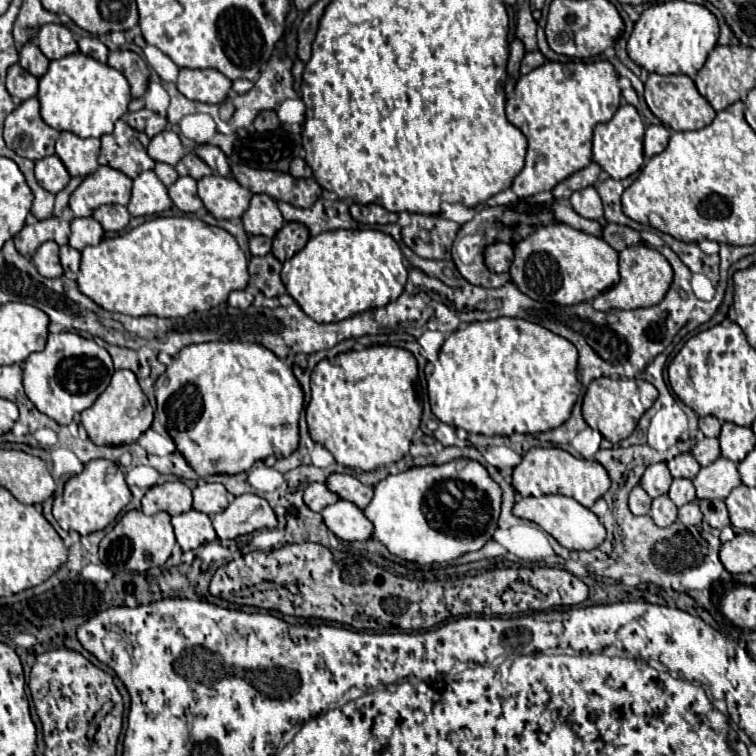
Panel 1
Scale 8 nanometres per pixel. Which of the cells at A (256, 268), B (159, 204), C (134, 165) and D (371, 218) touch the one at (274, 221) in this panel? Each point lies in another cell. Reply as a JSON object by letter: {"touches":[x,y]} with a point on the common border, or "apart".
{"A":"apart","B":"apart","C":"apart","D":"apart"}

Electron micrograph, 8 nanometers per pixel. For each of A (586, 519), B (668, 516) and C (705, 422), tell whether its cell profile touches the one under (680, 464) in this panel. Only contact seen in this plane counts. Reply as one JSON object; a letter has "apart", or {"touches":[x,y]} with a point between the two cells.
{"A":"apart","B":"apart","C":"apart"}

